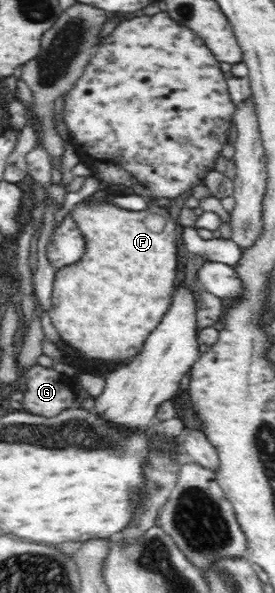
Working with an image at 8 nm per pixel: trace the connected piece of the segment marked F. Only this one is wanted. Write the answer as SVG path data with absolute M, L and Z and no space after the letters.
M97 190L90 196L92 199L82 200L73 206L70 216L73 218L76 225L84 235L86 241L86 254L72 266L64 266L64 268L57 269L54 282L52 284L52 308L50 308L49 316L51 323L56 327L60 338L74 350L78 352L82 358L88 360L100 360L102 364L119 364L122 360L132 358L140 349L147 335L155 326L162 320L164 313L170 306L170 291L174 288L174 280L176 280L176 272L178 272L178 246L176 246L176 234L178 234L178 226L176 222L166 222L163 219L151 216L149 210L146 211L130 211L118 208L113 204L107 202L106 190Z

